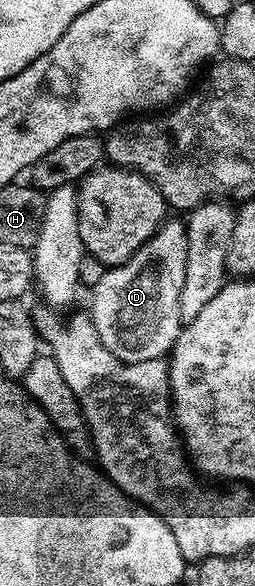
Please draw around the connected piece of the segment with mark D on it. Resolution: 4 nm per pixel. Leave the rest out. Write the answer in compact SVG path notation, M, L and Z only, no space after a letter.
M167 219L154 232L152 238L148 238L148 242L144 242L144 246L140 246L140 250L136 250L136 254L132 254L132 258L128 258L122 264L116 264L105 269L106 272L94 284L94 293L90 296L90 308L88 307L88 315L94 324L96 334L100 338L100 342L105 348L112 353L117 360L122 360L125 364L135 364L136 362L144 362L145 360L156 360L165 357L173 348L178 333L184 327L184 321L180 318L180 294L184 286L184 266L188 256L188 238L186 237L186 225L181 219Z

